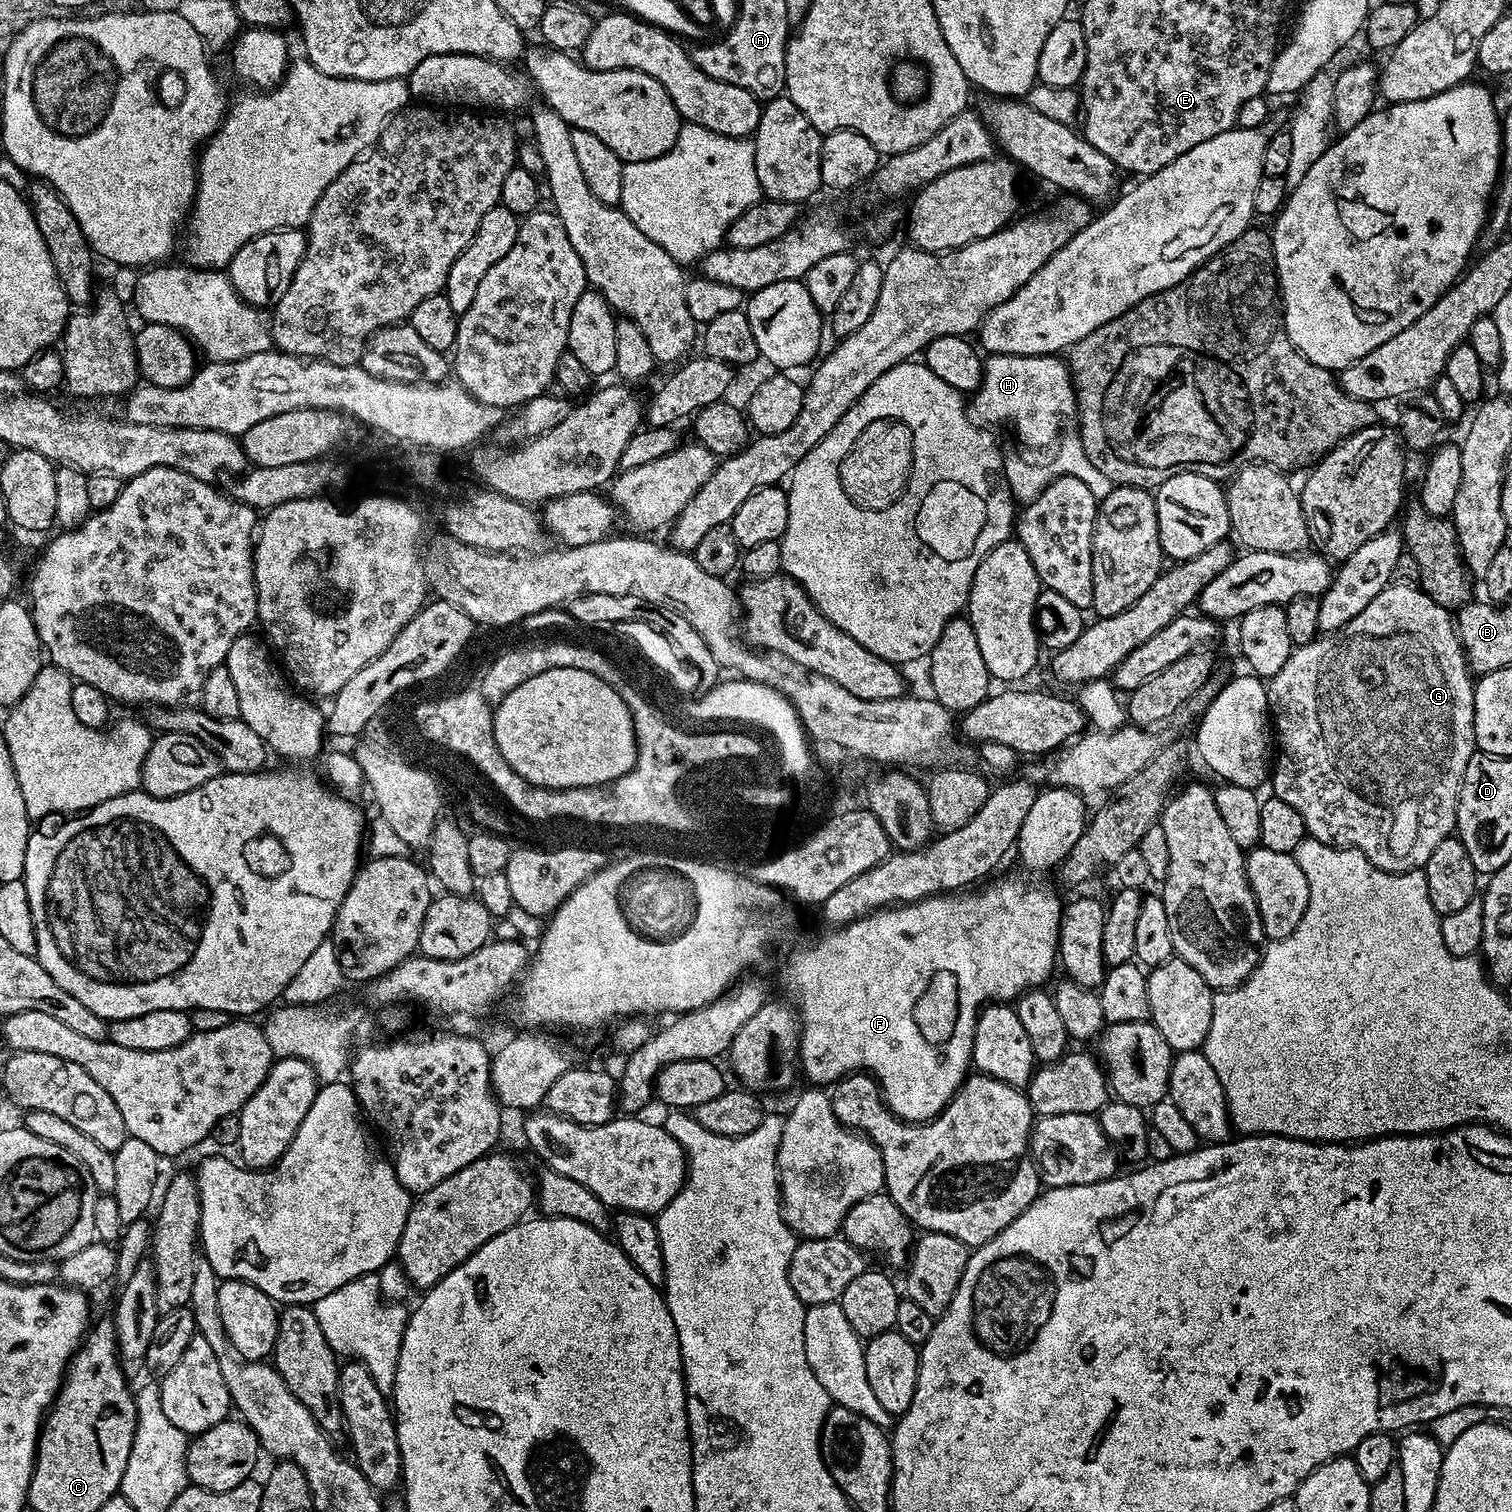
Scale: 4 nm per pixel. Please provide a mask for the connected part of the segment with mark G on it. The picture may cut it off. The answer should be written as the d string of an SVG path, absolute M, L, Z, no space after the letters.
M1393 582L1378 593L1374 602L1370 602L1370 606L1366 606L1358 618L1350 618L1346 626L1336 632L1321 635L1308 644L1293 647L1290 658L1286 658L1286 666L1282 666L1278 674L1270 677L1266 687L1270 724L1274 729L1274 744L1278 749L1270 772L1271 795L1282 798L1282 802L1290 802L1290 806L1302 814L1304 831L1311 839L1330 844L1333 848L1355 848L1359 855L1383 872L1414 872L1423 869L1430 854L1434 854L1434 846L1453 835L1462 778L1474 755L1474 673L1468 666L1468 659L1464 657L1464 647L1456 632L1453 613L1434 602L1434 598L1425 594L1423 588L1408 582Z

